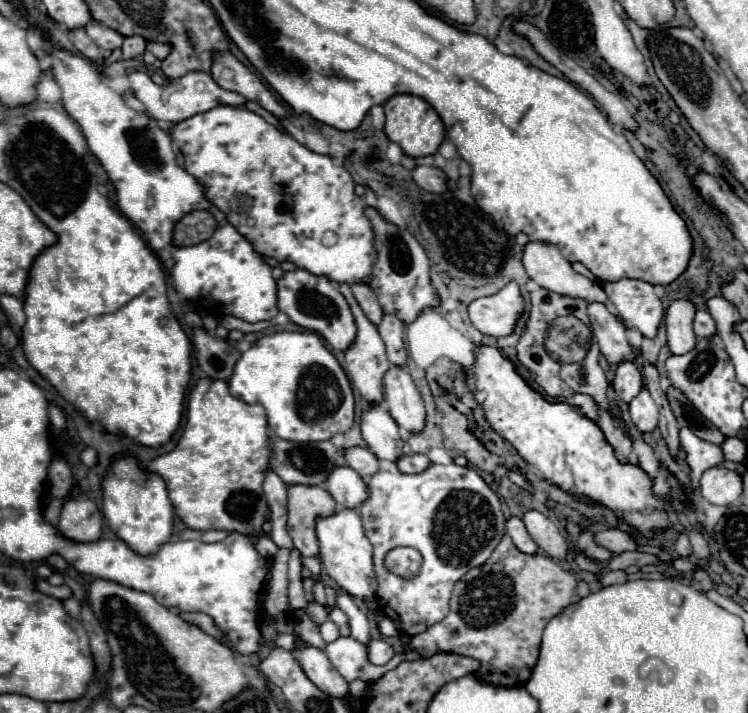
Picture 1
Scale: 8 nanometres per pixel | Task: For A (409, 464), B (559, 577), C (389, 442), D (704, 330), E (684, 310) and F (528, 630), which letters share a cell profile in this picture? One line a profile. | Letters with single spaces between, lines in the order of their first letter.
A
B F
C
D
E

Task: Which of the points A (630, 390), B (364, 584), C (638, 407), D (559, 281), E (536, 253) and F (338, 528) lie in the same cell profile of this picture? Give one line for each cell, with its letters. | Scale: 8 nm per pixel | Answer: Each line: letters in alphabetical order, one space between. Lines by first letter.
A
B F
C
D E

